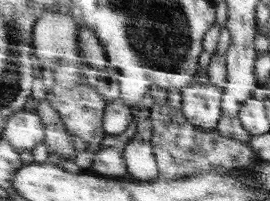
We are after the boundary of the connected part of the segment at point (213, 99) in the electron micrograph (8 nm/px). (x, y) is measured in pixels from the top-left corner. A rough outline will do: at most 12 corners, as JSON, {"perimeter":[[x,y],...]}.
{"perimeter":[[197,82],[181,89],[187,121],[215,130],[224,88]]}

